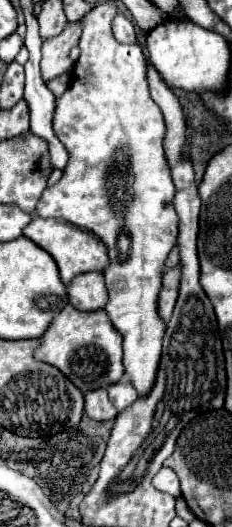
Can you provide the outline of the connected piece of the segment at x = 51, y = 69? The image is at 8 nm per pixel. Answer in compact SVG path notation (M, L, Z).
M79 21L69 23L67 29L51 39L45 39L43 43L43 59L41 59L41 79L43 83L63 75L67 69L71 69L75 63L69 59L71 47L75 47L79 41Z

